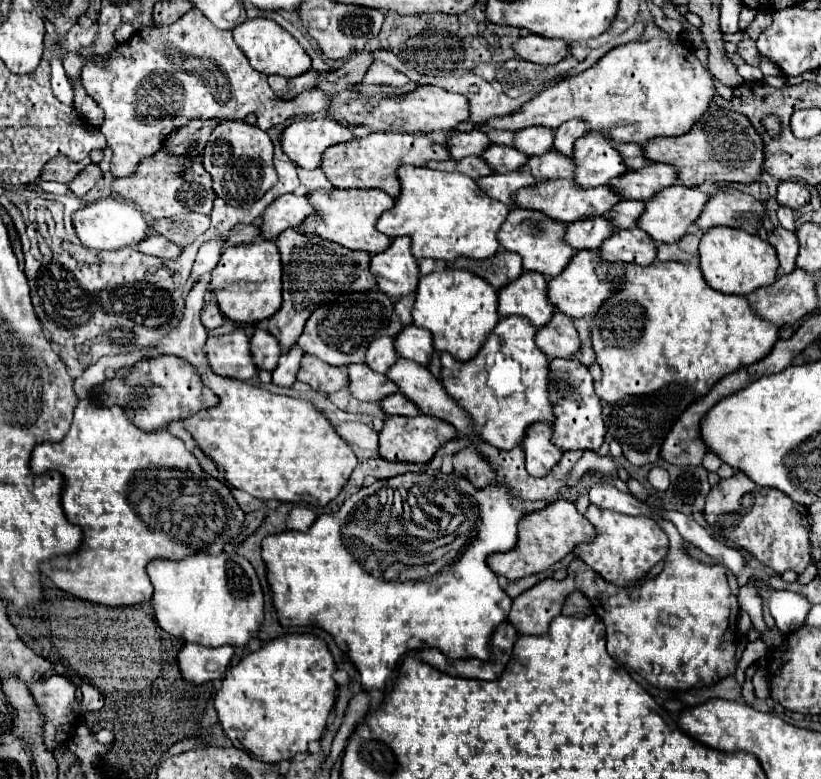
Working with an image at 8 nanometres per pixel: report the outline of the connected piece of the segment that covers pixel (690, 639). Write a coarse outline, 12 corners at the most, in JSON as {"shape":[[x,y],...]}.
{"shape":[[683,551],[621,589],[573,559],[513,599],[521,635],[545,635],[581,591],[607,651],[663,689],[735,673],[739,603],[723,565]]}

